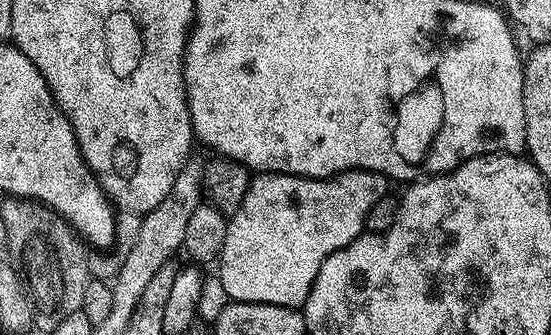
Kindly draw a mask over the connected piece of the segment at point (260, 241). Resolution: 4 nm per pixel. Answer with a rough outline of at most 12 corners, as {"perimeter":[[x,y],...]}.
{"perimeter":[[374,171],[254,174],[219,260],[235,303],[304,308],[390,194]]}

